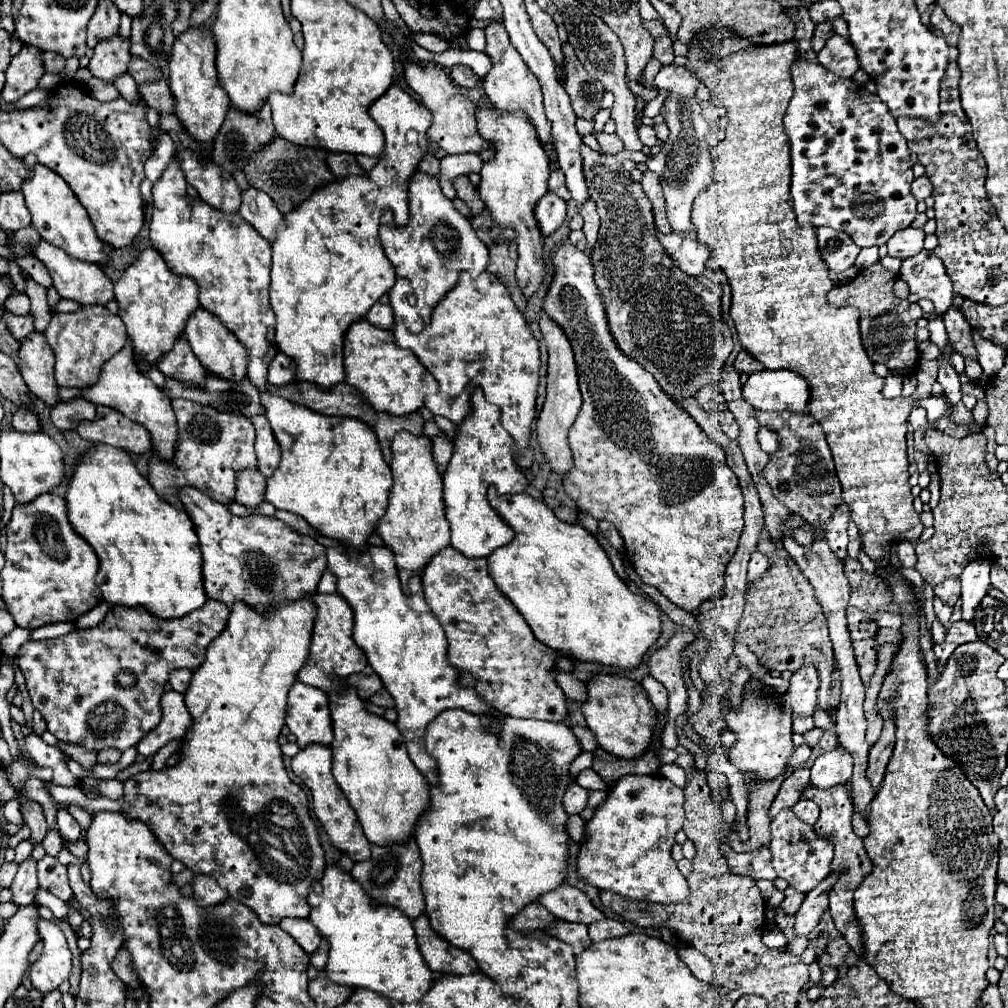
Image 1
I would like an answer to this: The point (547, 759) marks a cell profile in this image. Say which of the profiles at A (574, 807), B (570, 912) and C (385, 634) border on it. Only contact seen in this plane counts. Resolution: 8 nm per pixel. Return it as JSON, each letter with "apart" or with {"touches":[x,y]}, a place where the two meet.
{"A":{"touches":[562,799]},"B":{"touches":[550,889]},"C":{"touches":[426,730]}}

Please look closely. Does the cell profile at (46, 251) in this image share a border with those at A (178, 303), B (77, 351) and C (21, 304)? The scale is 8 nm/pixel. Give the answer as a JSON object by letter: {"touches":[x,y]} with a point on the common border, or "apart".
{"A":{"touches":[113,290]},"B":{"touches":[94,304]},"C":"apart"}

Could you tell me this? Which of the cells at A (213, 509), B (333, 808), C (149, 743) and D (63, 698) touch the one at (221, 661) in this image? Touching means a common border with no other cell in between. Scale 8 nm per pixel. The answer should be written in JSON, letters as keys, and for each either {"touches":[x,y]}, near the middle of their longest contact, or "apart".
{"A":{"touches":[270,604]},"B":{"touches":[311,813]},"C":{"touches":[189,714]},"D":{"touches":[214,640]}}

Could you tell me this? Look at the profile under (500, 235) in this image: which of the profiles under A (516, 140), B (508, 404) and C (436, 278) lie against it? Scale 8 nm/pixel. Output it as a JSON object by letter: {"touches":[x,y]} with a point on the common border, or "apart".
{"A":{"touches":[516,250]},"B":{"touches":[507,289]},"C":{"touches":[481,242]}}

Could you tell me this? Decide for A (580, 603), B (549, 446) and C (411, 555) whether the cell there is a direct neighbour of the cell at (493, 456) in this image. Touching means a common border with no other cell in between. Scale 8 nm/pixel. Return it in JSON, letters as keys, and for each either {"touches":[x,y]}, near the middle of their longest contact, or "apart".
{"A":{"touches":[499,515]},"B":"apart","C":{"touches":[444,509]}}

